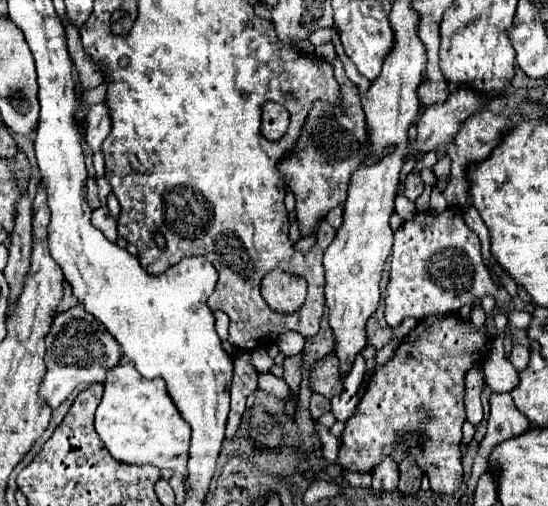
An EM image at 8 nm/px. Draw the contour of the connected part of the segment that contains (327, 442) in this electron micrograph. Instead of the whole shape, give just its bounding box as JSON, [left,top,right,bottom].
[316,420,340,464]

